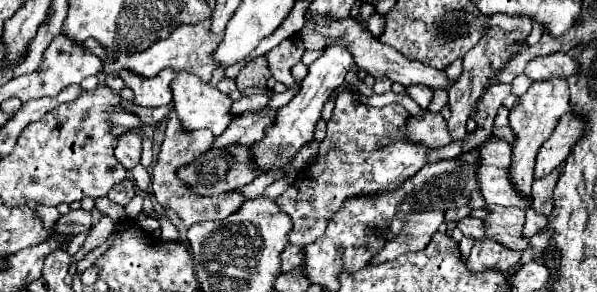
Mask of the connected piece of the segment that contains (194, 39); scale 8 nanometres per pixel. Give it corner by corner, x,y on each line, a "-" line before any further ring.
209,19
207,21
201,21
201,23
195,23
195,25
181,25
177,27
167,39
161,39
157,43
153,43
153,47
149,47
147,51
141,51
141,53
115,53
115,57
109,57
107,51
97,45
95,39
87,39
81,43
81,47
85,47
87,51
91,51
93,55
97,55
101,61
103,61
103,71
101,75
103,77
109,77
109,75
117,75
121,69
127,69
139,77
153,77
157,75
159,71
163,71
165,67
171,67
175,73
177,71
189,71
191,75
197,75
203,83
209,83
211,79
211,73
215,71
215,61
213,61
213,47
217,47
223,39
223,35
213,35
209,31

